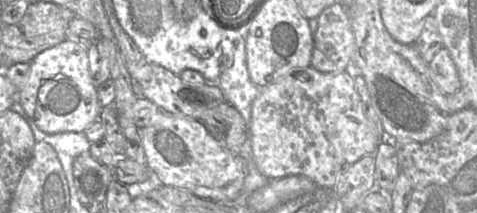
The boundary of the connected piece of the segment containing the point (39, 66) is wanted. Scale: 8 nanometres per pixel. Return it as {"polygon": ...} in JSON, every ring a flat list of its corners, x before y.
{"polygon":[[66,39,39,53,30,62,28,79,18,90,17,100,27,116,47,134,84,132,102,110,89,73,88,50,76,39]]}

